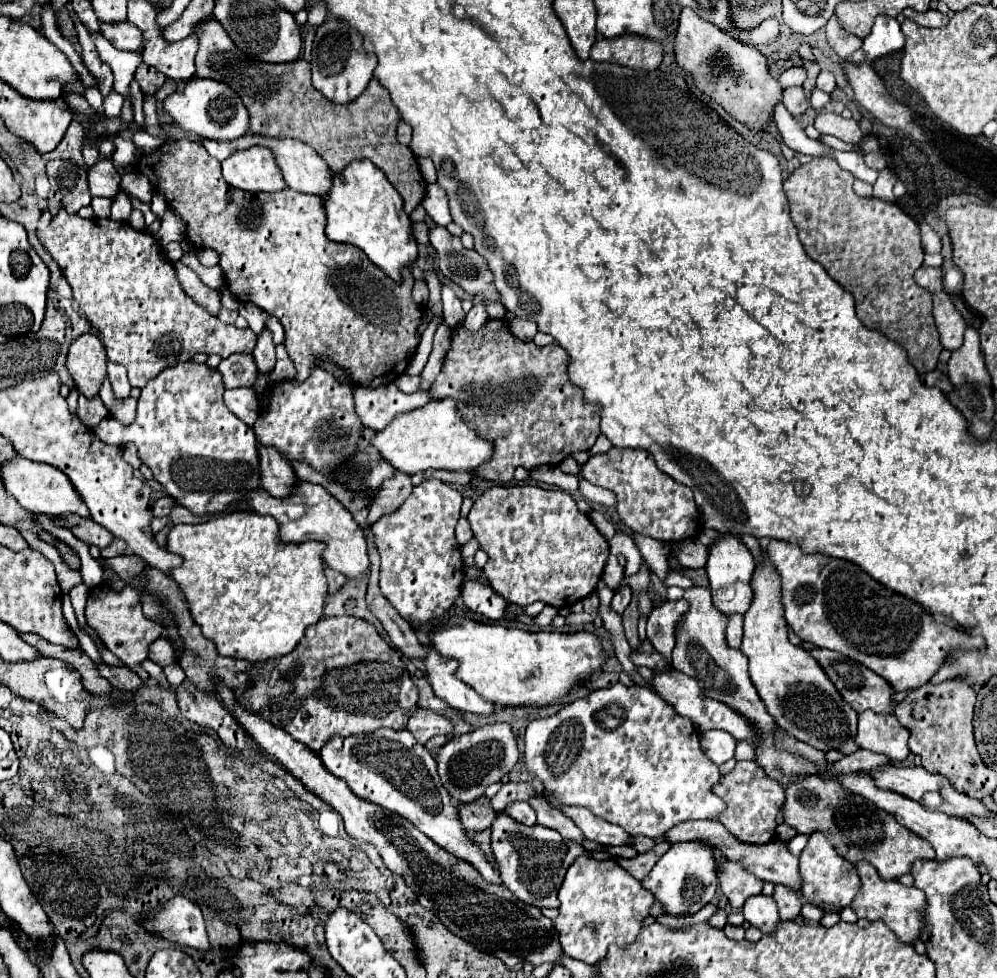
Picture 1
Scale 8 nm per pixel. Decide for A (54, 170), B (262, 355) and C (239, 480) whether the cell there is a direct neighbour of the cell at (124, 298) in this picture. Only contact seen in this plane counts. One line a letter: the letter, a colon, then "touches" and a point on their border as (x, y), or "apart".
A: touches (67, 210)
B: touches (255, 343)
C: touches (163, 370)

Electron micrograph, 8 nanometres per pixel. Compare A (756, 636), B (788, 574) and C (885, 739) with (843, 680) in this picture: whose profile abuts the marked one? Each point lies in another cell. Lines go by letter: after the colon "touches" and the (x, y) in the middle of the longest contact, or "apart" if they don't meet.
A: touches (832, 683)
B: touches (861, 664)
C: touches (876, 712)

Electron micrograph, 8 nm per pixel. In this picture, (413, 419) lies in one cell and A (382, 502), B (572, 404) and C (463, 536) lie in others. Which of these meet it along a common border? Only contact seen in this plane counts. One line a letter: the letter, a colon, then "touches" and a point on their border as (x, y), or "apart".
A: touches (403, 472)
B: touches (471, 428)
C: apart

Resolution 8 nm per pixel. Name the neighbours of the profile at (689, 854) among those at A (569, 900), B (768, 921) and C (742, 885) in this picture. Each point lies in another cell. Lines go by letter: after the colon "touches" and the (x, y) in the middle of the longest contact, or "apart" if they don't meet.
A: touches (648, 890)
B: apart
C: touches (718, 882)

